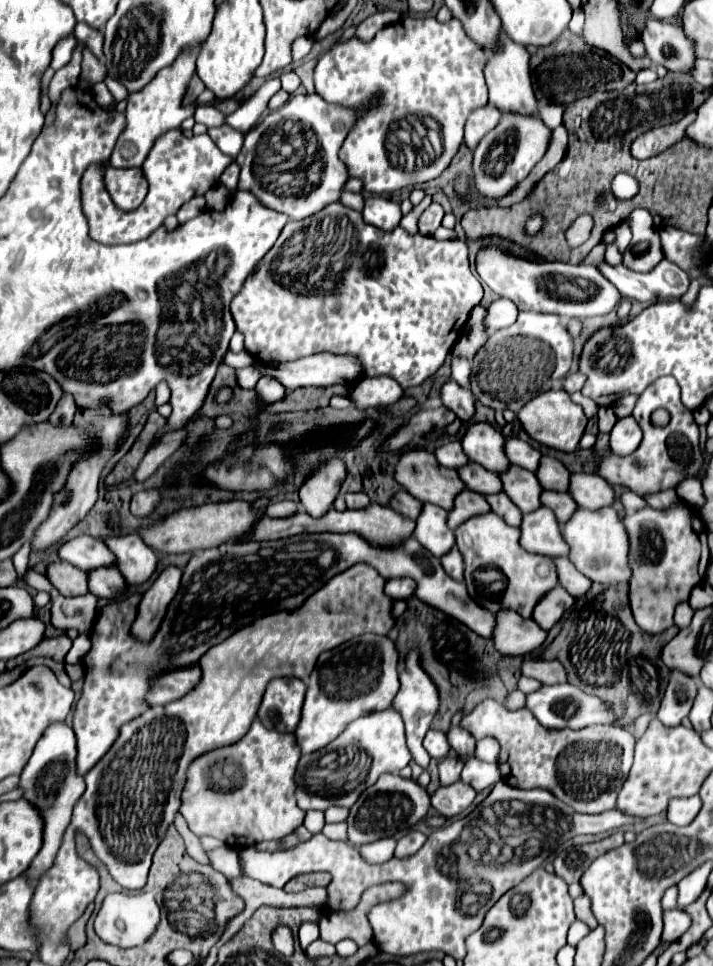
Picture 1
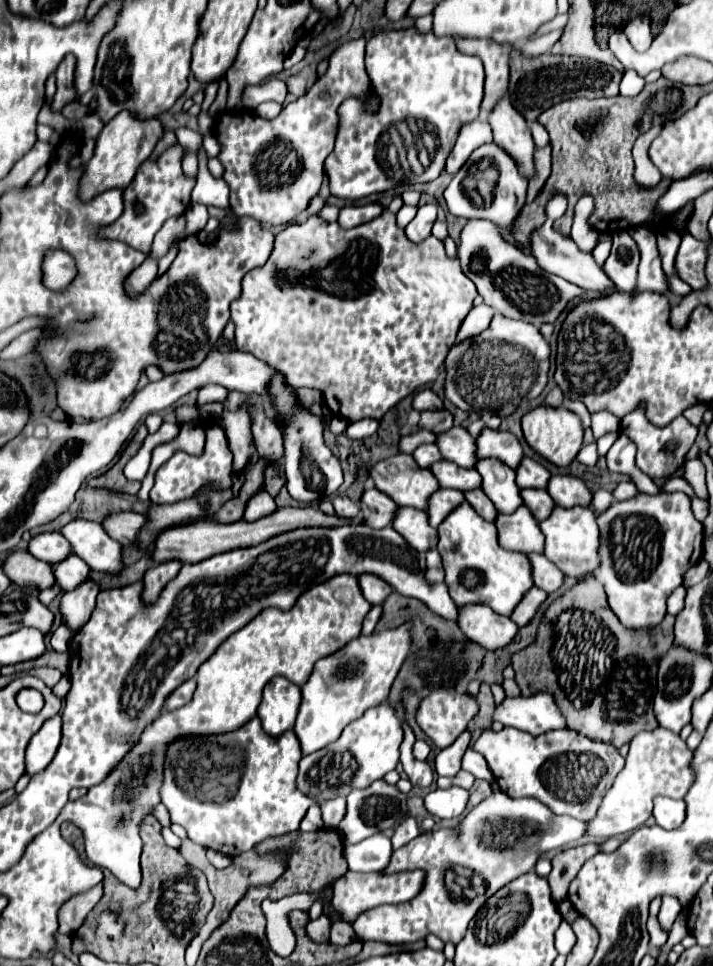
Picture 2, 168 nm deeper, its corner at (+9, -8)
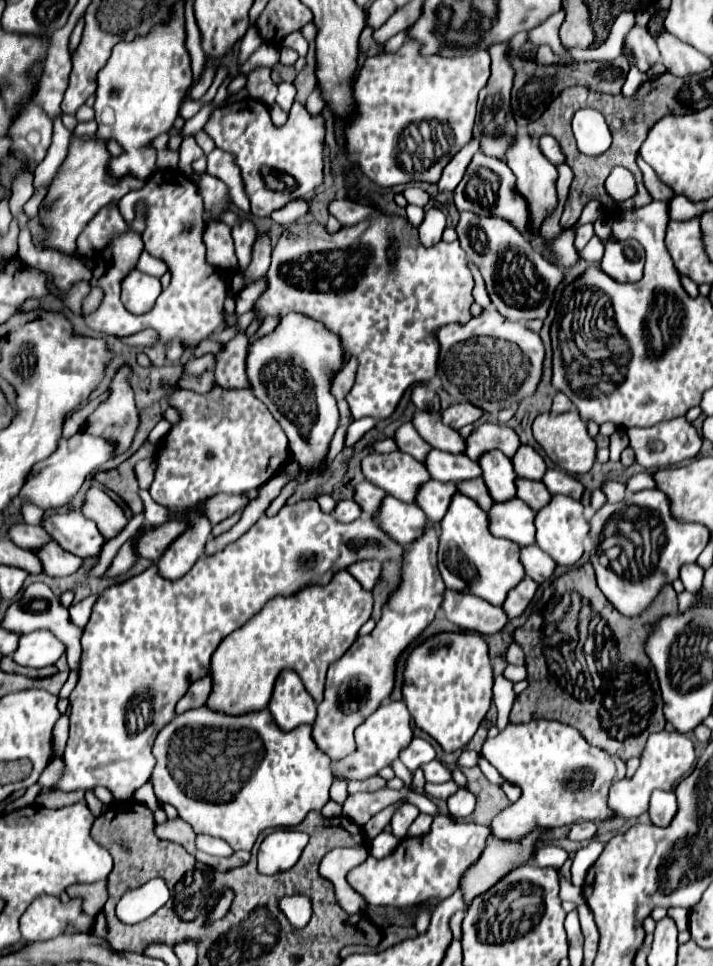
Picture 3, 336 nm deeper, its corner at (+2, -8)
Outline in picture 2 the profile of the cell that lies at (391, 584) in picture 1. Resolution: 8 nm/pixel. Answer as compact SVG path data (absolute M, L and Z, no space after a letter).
M365 573L363 577L357 577L359 579L359 589L363 593L363 597L371 603L371 605L381 605L385 601L385 597L393 591L391 585L387 585L383 579L371 575L371 573Z

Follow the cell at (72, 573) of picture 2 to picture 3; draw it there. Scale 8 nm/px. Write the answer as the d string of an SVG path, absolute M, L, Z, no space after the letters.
M50 541L46 549L38 549L36 555L42 559L44 573L50 577L68 577L76 573L84 563L84 559L76 557L74 553L66 553L60 545L56 545L56 541Z

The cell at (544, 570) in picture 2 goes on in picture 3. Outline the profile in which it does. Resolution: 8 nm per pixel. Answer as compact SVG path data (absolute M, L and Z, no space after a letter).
M538 545L522 547L520 561L522 561L524 569L526 569L526 575L532 577L538 585L552 579L554 571L556 571L556 563L552 561L552 557L542 553L542 549L538 549Z

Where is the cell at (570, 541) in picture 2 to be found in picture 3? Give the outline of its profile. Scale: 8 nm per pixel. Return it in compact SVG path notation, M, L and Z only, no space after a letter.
M554 495L550 505L546 505L546 509L540 509L536 513L536 545L544 553L548 553L558 565L572 567L580 561L584 553L584 541L590 533L590 523L584 519L582 511L584 511L584 505L580 501Z

